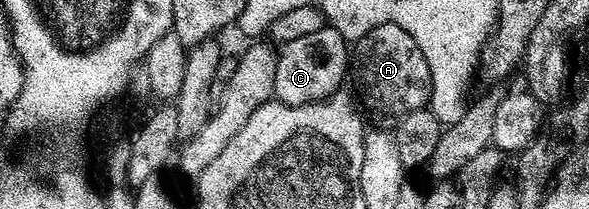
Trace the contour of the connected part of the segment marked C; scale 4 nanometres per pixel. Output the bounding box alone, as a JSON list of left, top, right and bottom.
[274,25,349,105]

